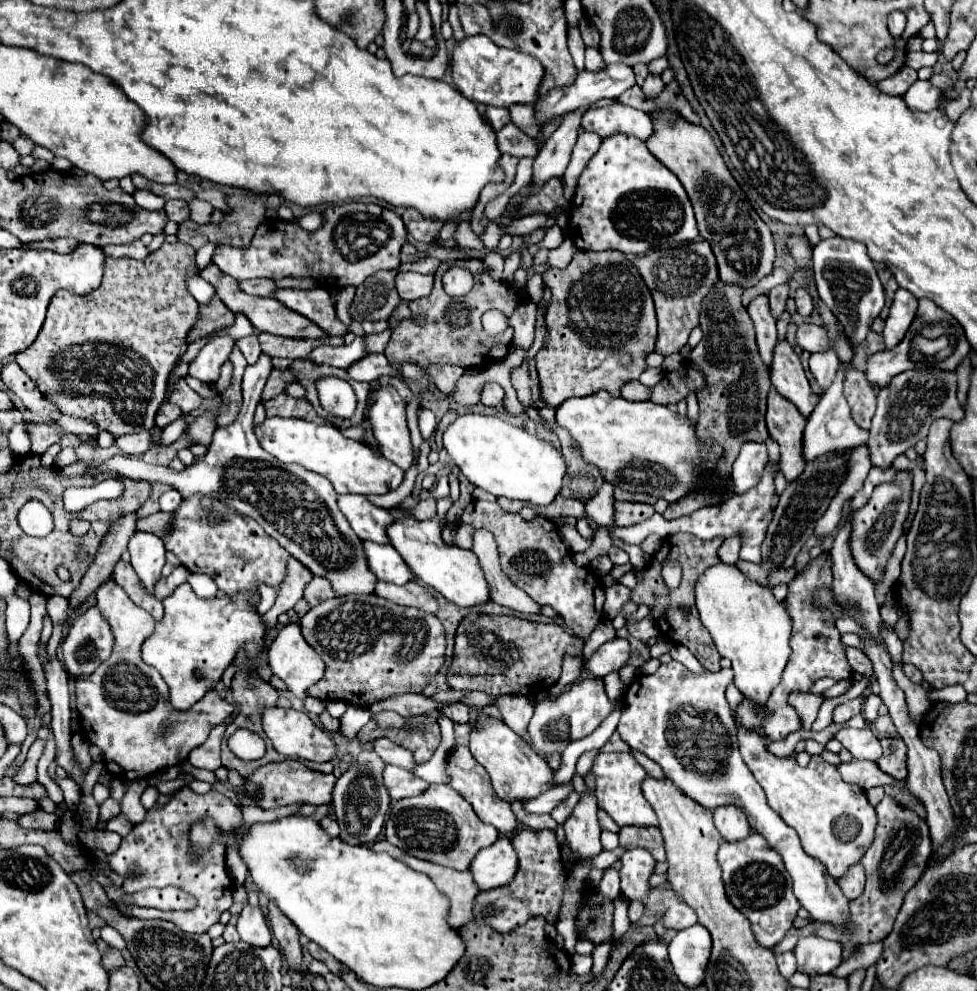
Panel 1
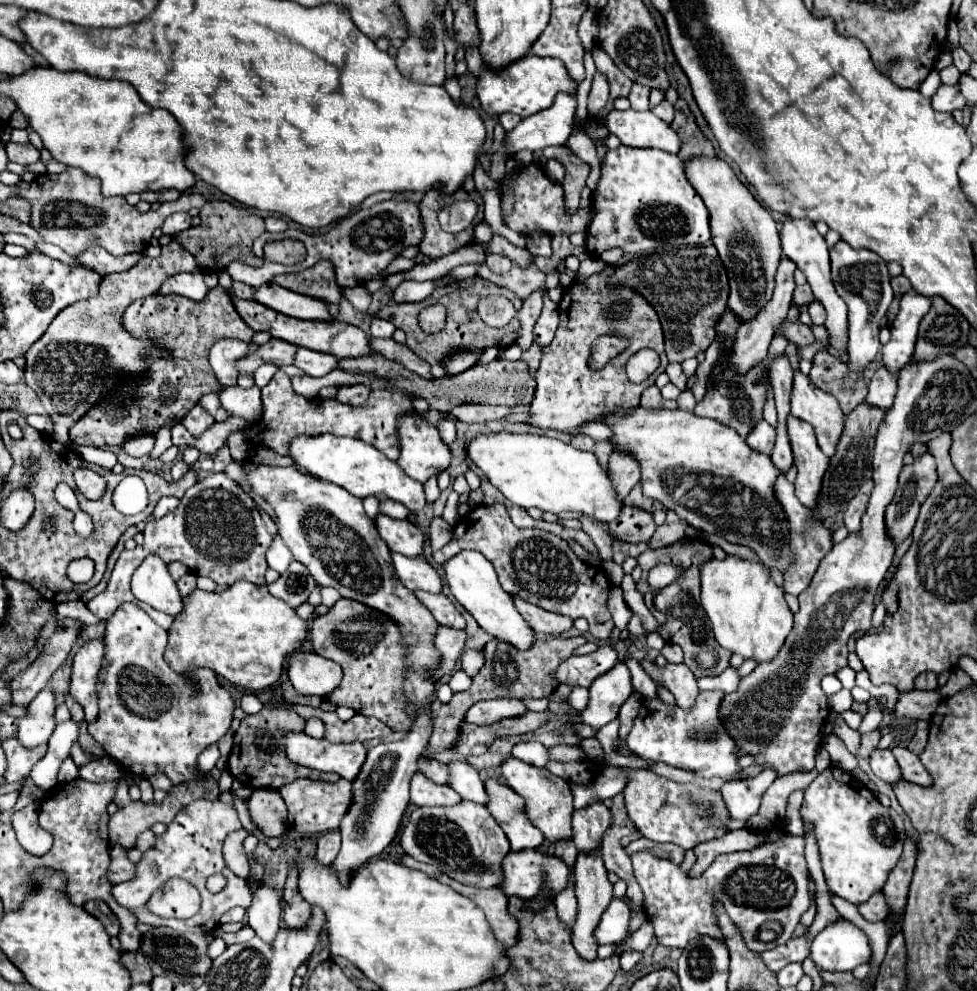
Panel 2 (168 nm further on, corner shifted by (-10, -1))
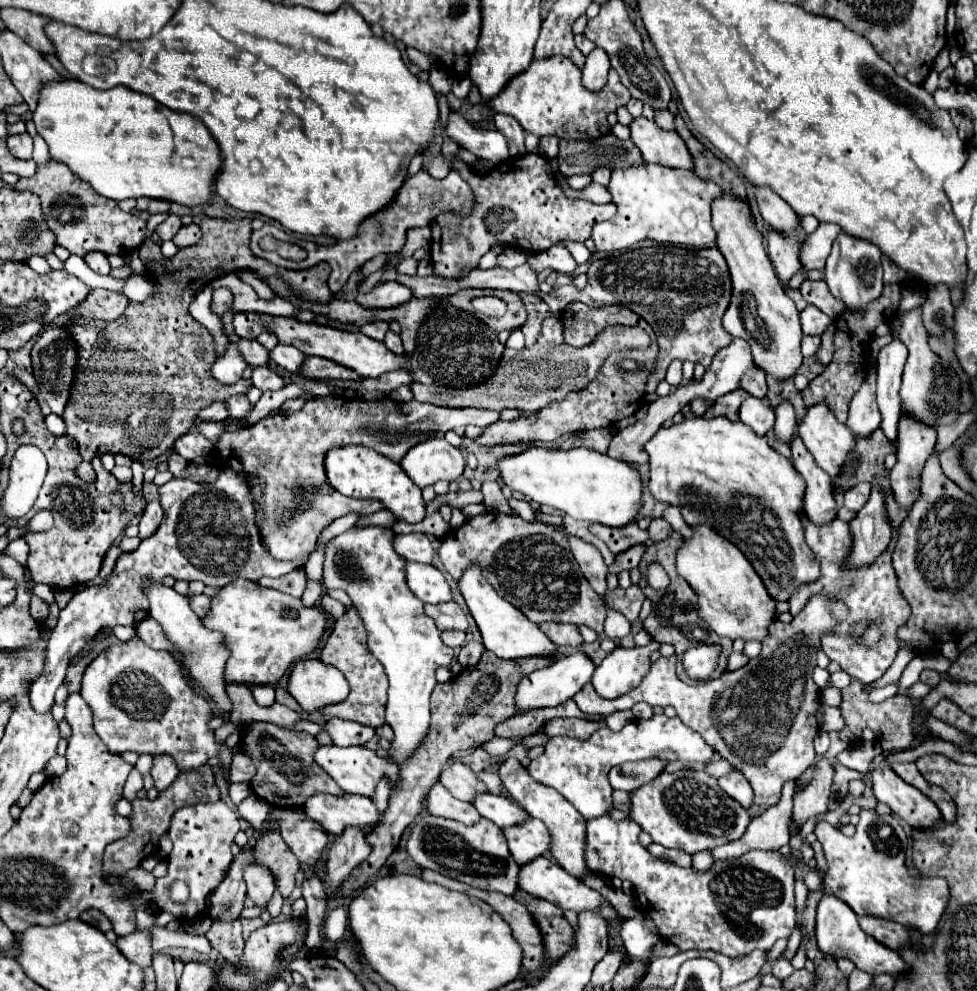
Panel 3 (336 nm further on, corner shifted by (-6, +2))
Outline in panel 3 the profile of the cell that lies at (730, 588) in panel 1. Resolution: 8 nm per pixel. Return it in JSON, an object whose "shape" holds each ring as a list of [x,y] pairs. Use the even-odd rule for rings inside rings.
{"shape":[[[692,526],[692,536],[684,540],[682,548],[676,552],[676,572],[698,594],[700,618],[706,620],[718,636],[732,640],[764,640],[768,636],[768,624],[774,622],[774,600],[766,594],[760,576],[754,572],[746,556],[710,526]]]}

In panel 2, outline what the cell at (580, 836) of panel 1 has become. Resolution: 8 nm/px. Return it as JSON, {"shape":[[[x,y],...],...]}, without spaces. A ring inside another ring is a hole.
{"shape":[[[598,851],[598,855],[582,855],[578,853],[578,859],[574,863],[574,873],[576,873],[576,897],[578,897],[578,917],[576,917],[576,925],[572,929],[572,945],[578,951],[578,955],[582,955],[582,959],[596,959],[596,941],[594,941],[594,927],[600,921],[602,911],[606,909],[606,905],[610,903],[612,897],[612,883],[606,877],[606,867],[602,861],[602,851]]]}

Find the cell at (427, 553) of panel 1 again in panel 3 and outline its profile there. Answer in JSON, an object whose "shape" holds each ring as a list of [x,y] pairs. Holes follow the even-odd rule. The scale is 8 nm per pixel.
{"shape":[[[472,564],[462,580],[460,580],[460,590],[462,596],[466,598],[466,604],[470,608],[470,614],[474,616],[480,632],[482,632],[482,640],[486,650],[494,652],[498,658],[502,660],[518,660],[518,658],[556,658],[560,654],[560,648],[530,620],[526,620],[526,616],[522,616],[522,612],[518,612],[518,608],[514,608],[510,602],[502,600],[494,588],[484,580],[480,568],[476,564]]]}

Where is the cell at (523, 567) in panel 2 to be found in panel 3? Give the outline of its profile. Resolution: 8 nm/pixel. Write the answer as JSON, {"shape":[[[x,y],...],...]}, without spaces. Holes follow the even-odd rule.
{"shape":[[[486,512],[472,520],[466,520],[458,530],[448,532],[440,540],[438,558],[444,568],[450,572],[454,580],[462,578],[462,572],[478,562],[484,578],[492,588],[516,606],[530,622],[562,622],[562,624],[584,624],[598,634],[604,632],[606,606],[600,596],[592,590],[588,580],[582,576],[578,562],[572,556],[568,536],[576,536],[584,542],[594,544],[600,554],[606,558],[610,566],[614,562],[614,554],[608,552],[606,544],[590,534],[588,522],[574,520],[570,516],[562,516],[562,534],[550,526],[540,522],[524,522],[520,516]]]}

